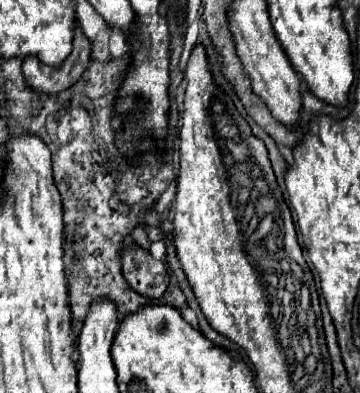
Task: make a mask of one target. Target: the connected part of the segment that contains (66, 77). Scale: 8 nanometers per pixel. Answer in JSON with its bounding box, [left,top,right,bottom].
[22,26,92,92]

